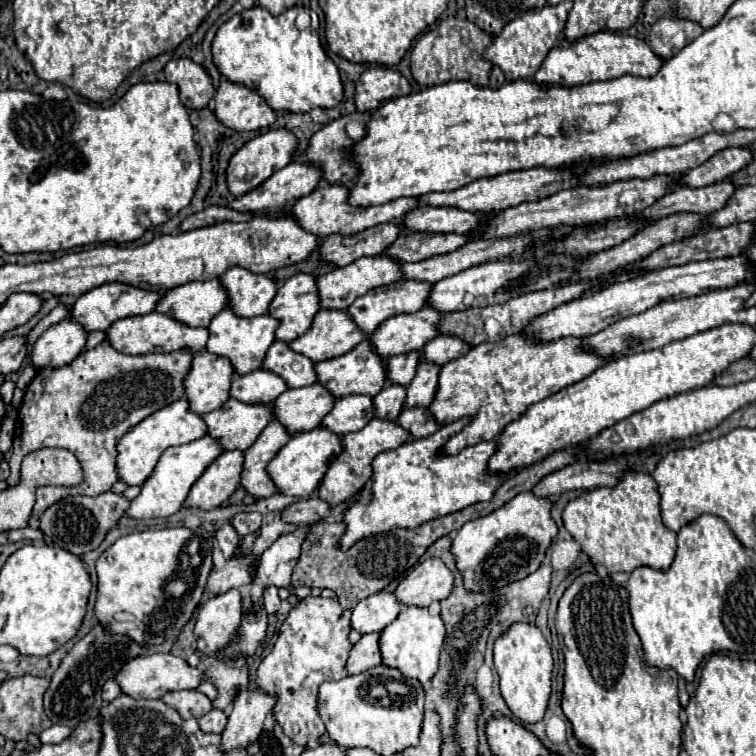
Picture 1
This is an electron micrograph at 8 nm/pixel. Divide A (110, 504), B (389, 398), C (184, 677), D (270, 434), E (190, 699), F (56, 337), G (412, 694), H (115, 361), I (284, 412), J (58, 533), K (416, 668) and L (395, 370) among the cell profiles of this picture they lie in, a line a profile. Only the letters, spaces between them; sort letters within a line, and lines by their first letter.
A J
B
C
D
E
F
G
H
I
K
L

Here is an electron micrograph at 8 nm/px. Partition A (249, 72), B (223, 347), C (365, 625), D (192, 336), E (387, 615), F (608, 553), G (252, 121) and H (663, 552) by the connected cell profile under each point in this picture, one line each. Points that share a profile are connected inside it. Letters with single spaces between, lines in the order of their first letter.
A
B
C E
D
F H
G

